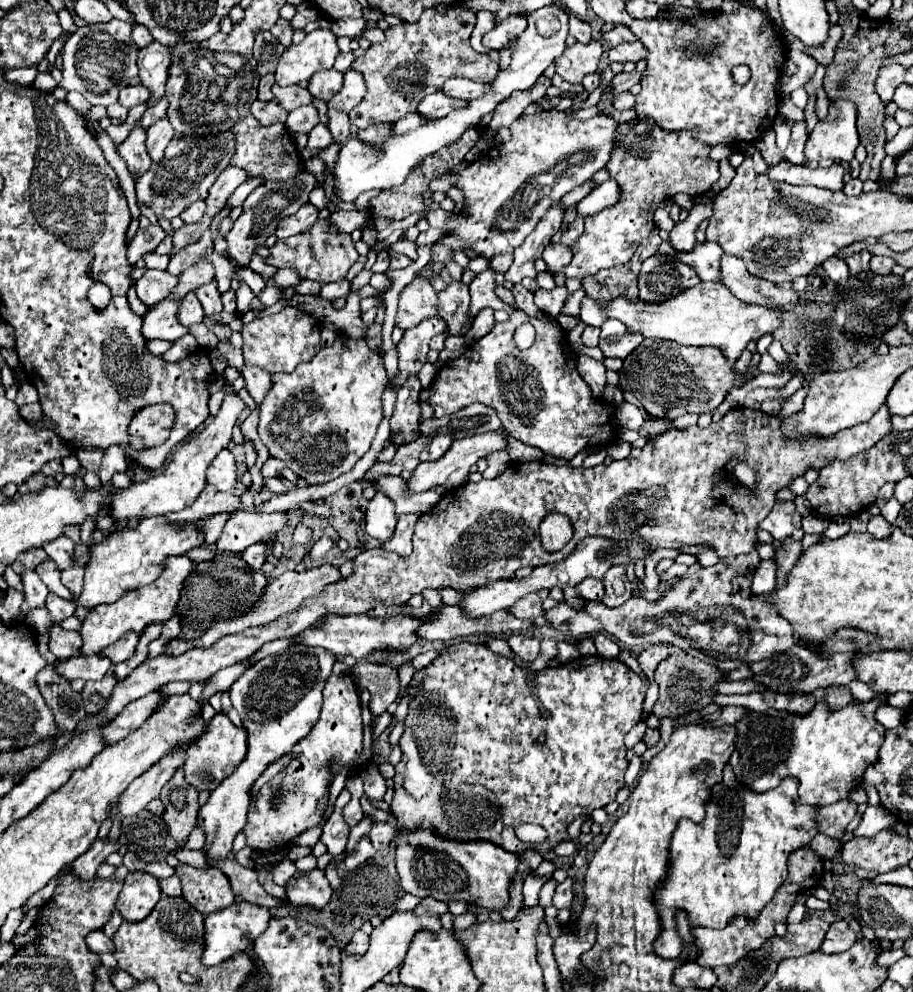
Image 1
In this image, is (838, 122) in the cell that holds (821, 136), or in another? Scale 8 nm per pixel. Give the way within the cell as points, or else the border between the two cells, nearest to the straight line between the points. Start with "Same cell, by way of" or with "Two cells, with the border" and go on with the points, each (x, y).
Same cell, by way of (833, 134)

